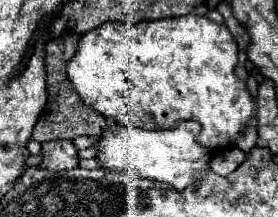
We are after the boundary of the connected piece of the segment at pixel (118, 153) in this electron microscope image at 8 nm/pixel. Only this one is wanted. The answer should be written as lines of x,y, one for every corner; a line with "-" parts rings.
180,121
180,123
176,123
174,129
158,129
158,131
146,131
146,129
124,127
124,125
116,125
116,129
114,129
110,125
106,131
102,131
100,141
96,141
96,145
94,145
94,149
98,151
96,161
100,163
102,169
108,169
108,171
128,171
128,169
134,169
134,171
140,173
140,177
154,179
154,181
164,181
166,185
182,191
182,189
190,187
196,179
200,179
200,173
208,169
210,151
196,141
198,131
200,131
200,127
194,121

